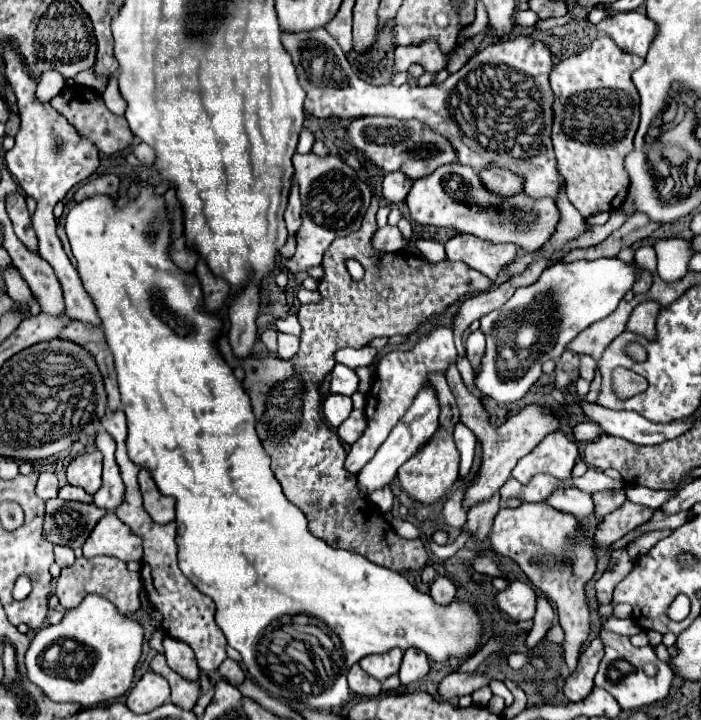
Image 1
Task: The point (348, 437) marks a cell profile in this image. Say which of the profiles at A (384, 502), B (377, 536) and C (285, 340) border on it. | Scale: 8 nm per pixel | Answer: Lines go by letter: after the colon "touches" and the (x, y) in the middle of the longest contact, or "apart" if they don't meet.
A: apart
B: touches (341, 439)
C: apart

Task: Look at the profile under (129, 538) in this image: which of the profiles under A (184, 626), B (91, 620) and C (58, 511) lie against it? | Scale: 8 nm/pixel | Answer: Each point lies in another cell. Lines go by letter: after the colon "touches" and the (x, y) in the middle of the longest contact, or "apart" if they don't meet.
A: touches (132, 531)
B: apart
C: touches (94, 529)

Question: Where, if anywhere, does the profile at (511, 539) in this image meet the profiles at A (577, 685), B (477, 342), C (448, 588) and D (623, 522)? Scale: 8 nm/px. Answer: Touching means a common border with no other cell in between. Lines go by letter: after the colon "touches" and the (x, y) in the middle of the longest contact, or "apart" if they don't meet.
A: touches (576, 664)
B: apart
C: apart
D: touches (594, 541)

